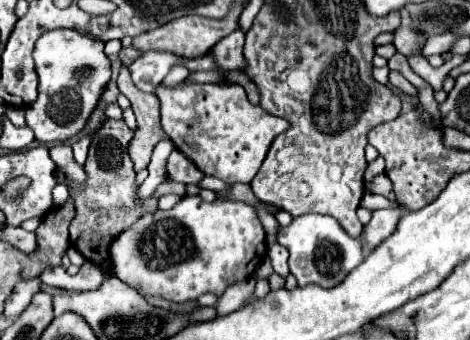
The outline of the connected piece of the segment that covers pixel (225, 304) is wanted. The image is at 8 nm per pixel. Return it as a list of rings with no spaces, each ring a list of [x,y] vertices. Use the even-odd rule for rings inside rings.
[[[248,278],[246,282],[240,282],[236,286],[230,286],[216,302],[216,308],[218,308],[218,316],[222,314],[228,314],[228,312],[234,312],[238,310],[254,292],[254,278]]]

